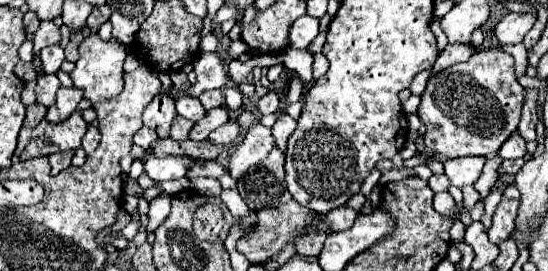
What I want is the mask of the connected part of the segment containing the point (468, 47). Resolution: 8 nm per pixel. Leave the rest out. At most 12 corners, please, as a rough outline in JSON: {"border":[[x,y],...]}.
{"border":[[448,44],[436,58],[432,72],[466,62],[476,48],[472,44]]}

